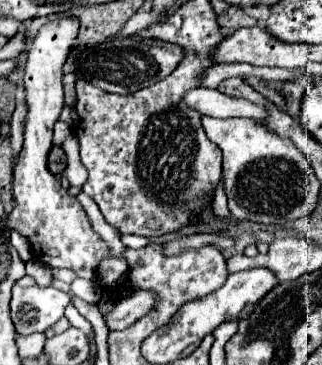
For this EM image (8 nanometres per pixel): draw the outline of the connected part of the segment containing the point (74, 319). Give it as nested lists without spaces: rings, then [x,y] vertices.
[[[68,304],[66,306],[66,314],[64,314],[70,322],[72,322],[72,326],[76,326],[76,328],[80,328],[80,330],[84,330],[84,334],[90,334],[92,332],[92,326],[90,326],[90,322],[74,308],[74,304]]]

